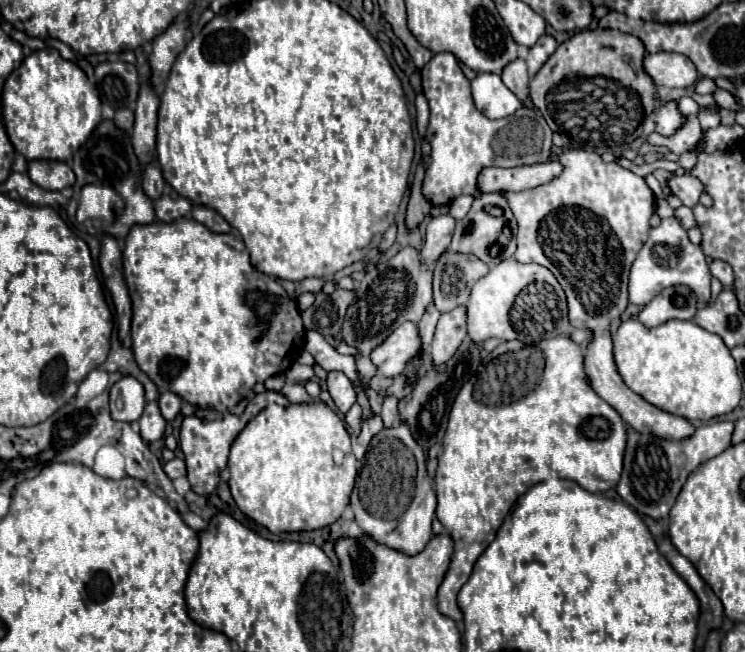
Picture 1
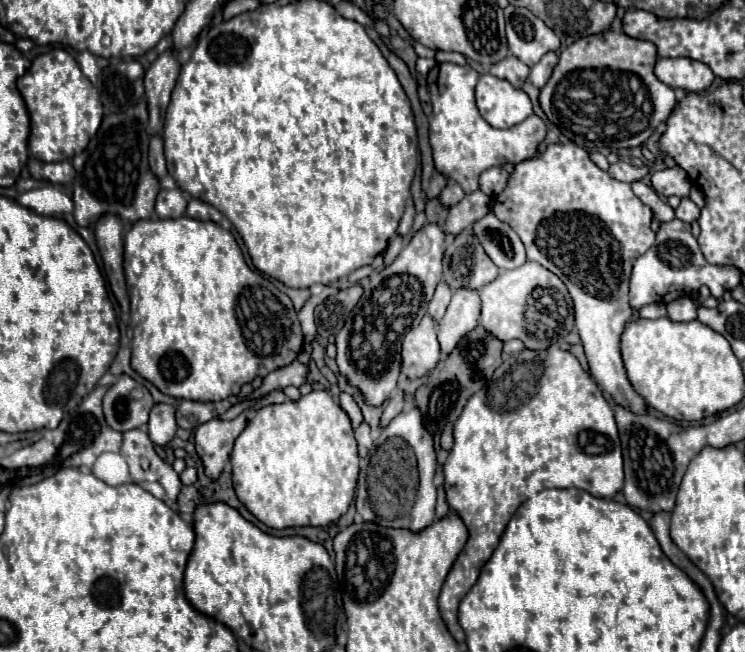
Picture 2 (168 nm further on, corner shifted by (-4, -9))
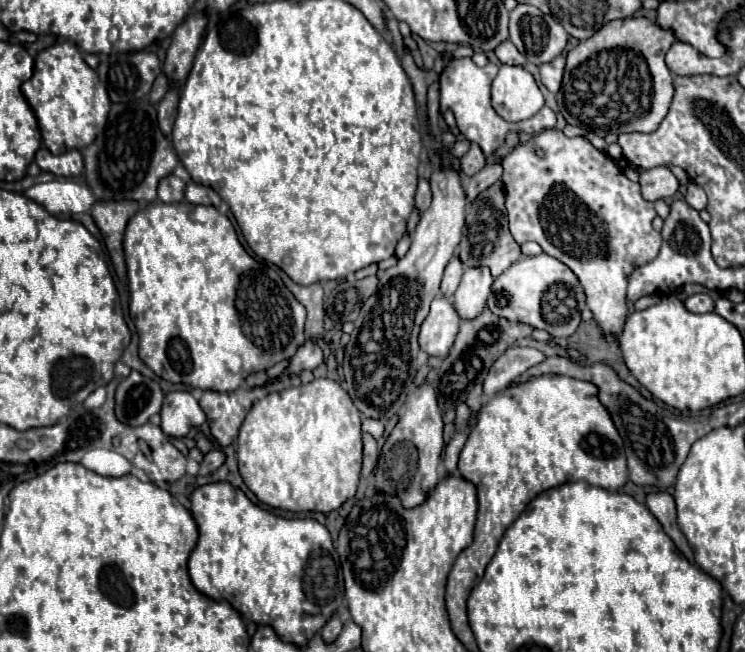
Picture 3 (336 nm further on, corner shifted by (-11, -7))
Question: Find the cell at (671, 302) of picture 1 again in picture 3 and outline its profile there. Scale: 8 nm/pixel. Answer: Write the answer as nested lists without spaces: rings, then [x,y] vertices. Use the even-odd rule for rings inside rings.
[[[695,294],[685,300],[685,306],[695,314],[705,314],[705,312],[713,312],[715,300],[709,294]]]

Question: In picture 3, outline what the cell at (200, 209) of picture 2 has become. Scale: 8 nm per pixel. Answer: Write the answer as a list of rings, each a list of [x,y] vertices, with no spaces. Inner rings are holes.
[[[187,182],[185,186],[185,198],[187,202],[195,202],[195,204],[213,204],[213,206],[219,206],[221,198],[209,188],[209,186],[203,186],[203,184],[197,184],[197,182]]]

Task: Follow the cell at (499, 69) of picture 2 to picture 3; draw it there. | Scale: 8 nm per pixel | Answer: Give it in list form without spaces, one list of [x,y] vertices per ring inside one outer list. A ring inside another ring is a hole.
[[[505,40],[501,42],[497,48],[495,48],[495,54],[497,58],[503,62],[503,64],[517,64],[517,66],[525,66],[525,58],[523,54],[515,48],[515,44],[511,40]]]

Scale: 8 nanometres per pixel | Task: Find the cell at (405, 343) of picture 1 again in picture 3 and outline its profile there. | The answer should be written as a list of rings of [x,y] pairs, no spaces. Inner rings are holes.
[[[437,296],[431,302],[431,312],[419,332],[421,348],[429,356],[447,356],[447,350],[451,348],[451,342],[459,332],[459,324],[461,318],[451,300],[445,296]]]

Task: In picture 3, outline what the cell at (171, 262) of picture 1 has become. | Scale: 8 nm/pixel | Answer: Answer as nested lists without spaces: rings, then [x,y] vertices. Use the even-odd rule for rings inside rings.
[[[151,202],[145,208],[149,210],[149,216],[147,210],[139,210],[129,220],[123,250],[131,292],[129,312],[139,332],[139,358],[157,376],[191,388],[231,392],[237,390],[249,374],[267,370],[277,362],[291,358],[305,342],[305,334],[307,338],[319,338],[323,334],[325,310],[321,284],[295,284],[285,272],[277,274],[275,268],[249,256],[241,246],[231,220],[215,206]]]

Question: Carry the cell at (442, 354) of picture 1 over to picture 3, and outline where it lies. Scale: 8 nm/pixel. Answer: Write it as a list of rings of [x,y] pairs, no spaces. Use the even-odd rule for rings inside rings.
[[[487,266],[467,268],[463,272],[457,292],[453,294],[457,314],[461,318],[475,318],[475,314],[481,314],[491,294],[491,284],[493,284],[493,276]]]

